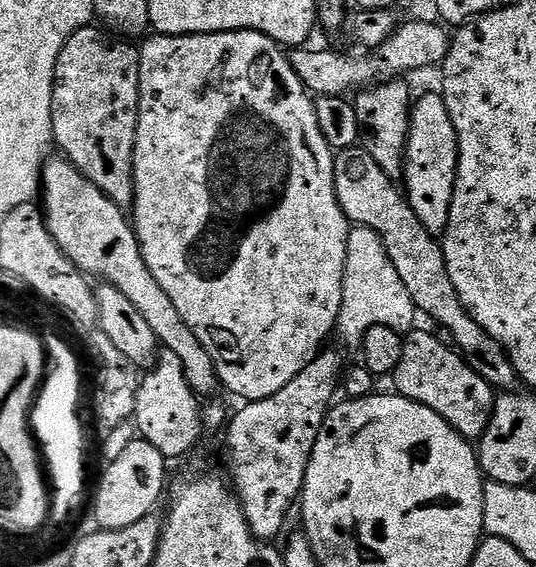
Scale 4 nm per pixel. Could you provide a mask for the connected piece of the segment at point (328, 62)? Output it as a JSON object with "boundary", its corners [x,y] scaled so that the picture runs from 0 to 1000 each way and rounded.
{"boundary":[[[817,37],[812,39],[759,39],[754,46],[752,41],[739,44],[722,71],[707,81],[670,92],[677,95],[631,95],[625,88],[550,85],[541,90],[539,108],[562,148],[582,168],[606,173],[647,169],[683,153],[759,134],[752,131],[767,131],[772,123],[789,123],[795,116],[817,118],[834,97],[841,69],[836,55],[826,55],[828,48]]]}

